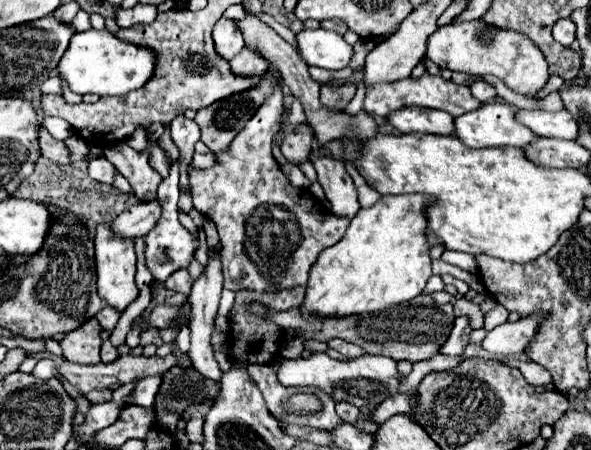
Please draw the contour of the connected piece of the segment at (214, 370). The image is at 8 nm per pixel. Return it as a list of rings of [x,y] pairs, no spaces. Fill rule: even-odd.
[[[216,251],[216,255],[206,265],[206,271],[202,273],[202,277],[194,281],[192,293],[188,297],[188,303],[190,303],[190,323],[188,323],[188,327],[190,327],[190,349],[188,349],[188,355],[190,355],[192,367],[200,375],[210,377],[214,381],[220,381],[220,377],[222,377],[222,369],[220,369],[218,361],[214,359],[214,351],[210,345],[210,335],[214,331],[214,319],[216,319],[218,303],[220,303],[220,291],[222,291],[222,267],[220,267],[218,251]]]

